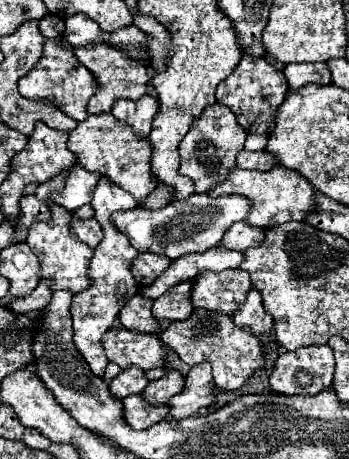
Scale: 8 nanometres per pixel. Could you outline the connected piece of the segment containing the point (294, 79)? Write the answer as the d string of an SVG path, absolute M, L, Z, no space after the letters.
M290 63L286 65L284 73L290 89L300 89L306 83L318 83L318 85L332 83L330 69L326 63Z

